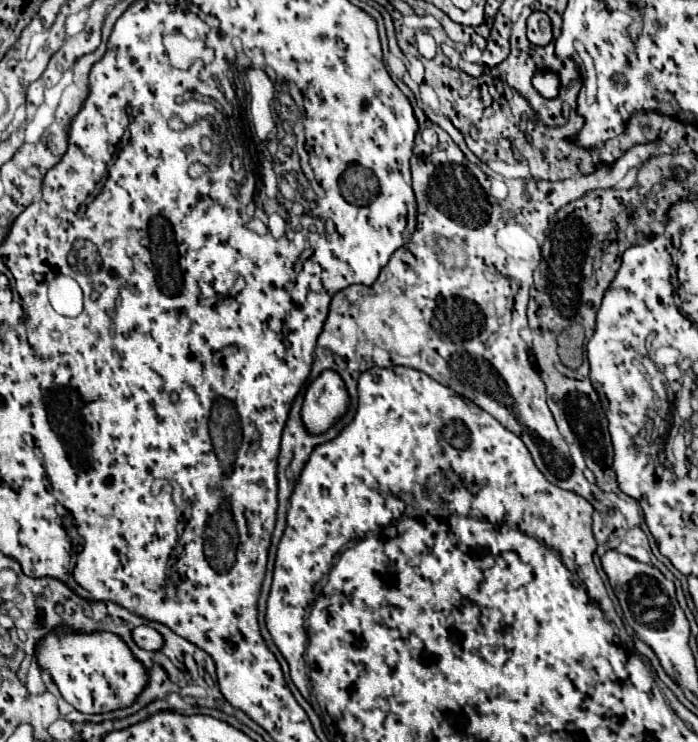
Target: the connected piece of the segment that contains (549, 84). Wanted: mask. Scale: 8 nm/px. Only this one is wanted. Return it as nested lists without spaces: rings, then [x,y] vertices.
[[[540,70],[534,74],[534,88],[544,96],[544,98],[556,98],[560,90],[560,78],[554,70]]]

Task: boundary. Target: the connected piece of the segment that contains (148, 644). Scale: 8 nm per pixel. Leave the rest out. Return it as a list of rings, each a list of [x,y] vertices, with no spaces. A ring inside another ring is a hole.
[[[150,626],[134,628],[132,630],[132,638],[144,650],[160,650],[160,644],[162,644],[162,636],[154,628],[150,628]]]

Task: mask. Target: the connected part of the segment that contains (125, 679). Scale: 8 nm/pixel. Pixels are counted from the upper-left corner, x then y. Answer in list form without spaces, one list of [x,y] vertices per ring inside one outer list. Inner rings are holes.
[[[58,628],[54,634],[46,636],[38,644],[36,652],[38,652],[38,664],[46,666],[52,680],[58,684],[62,698],[68,704],[72,704],[76,710],[86,712],[86,714],[108,712],[108,710],[130,706],[148,682],[144,666],[132,656],[132,652],[126,648],[126,644],[116,634],[110,634],[110,632],[102,632],[102,634],[72,632],[72,634],[68,634],[62,628]],[[78,662],[82,662],[84,668],[78,666],[74,670],[72,664],[78,664]]]

